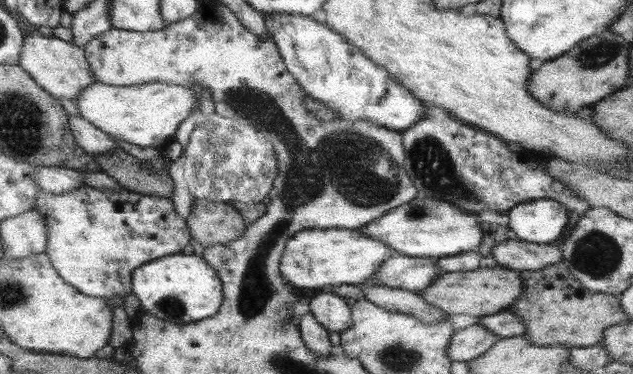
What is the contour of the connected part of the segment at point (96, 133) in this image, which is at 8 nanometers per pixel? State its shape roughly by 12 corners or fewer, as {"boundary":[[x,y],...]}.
{"boundary":[[70,116],[70,129],[92,157],[117,150],[108,133],[82,116]]}

